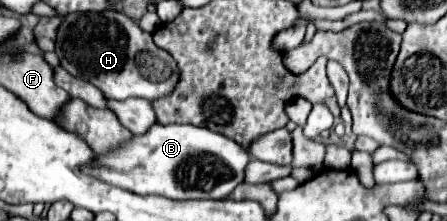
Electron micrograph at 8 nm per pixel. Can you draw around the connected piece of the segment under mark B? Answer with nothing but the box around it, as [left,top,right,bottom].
[83,124,251,200]

